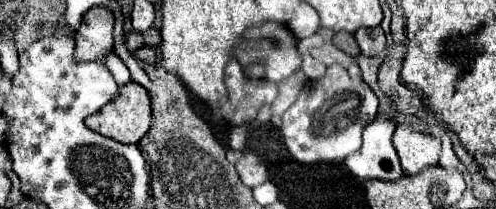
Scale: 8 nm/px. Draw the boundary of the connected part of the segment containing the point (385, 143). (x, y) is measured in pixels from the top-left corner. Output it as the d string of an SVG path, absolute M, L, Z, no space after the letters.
M377 116L363 130L363 144L355 154L345 158L345 166L361 180L397 180L403 174L397 150L391 144L391 136L397 128L393 118Z

